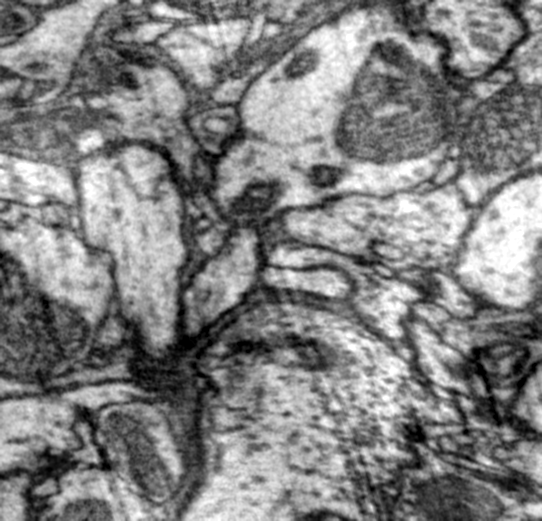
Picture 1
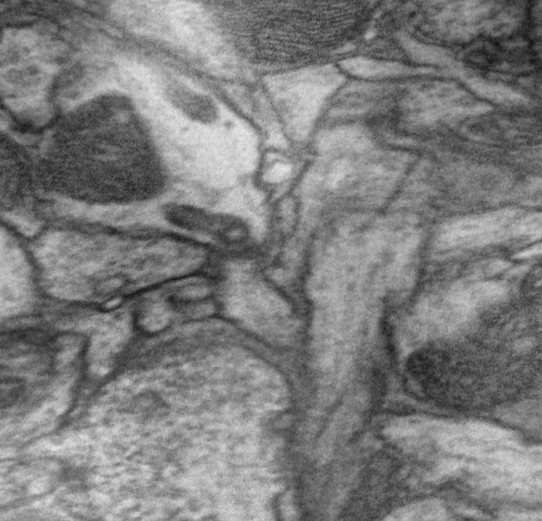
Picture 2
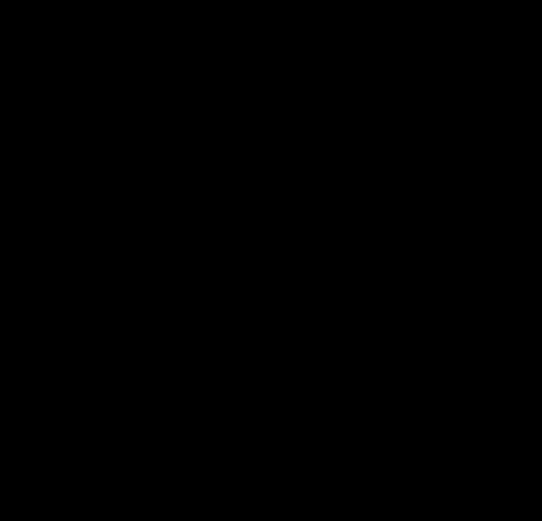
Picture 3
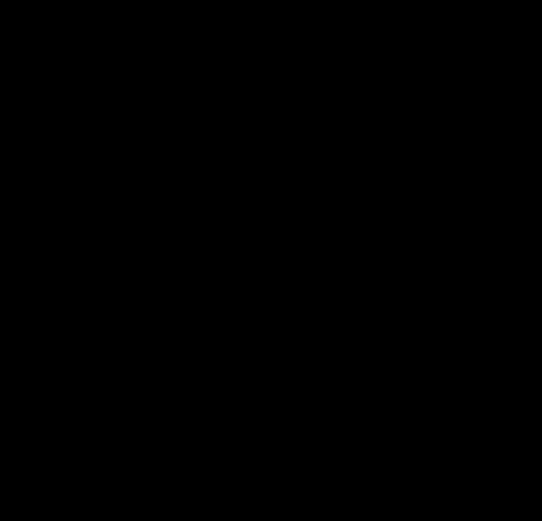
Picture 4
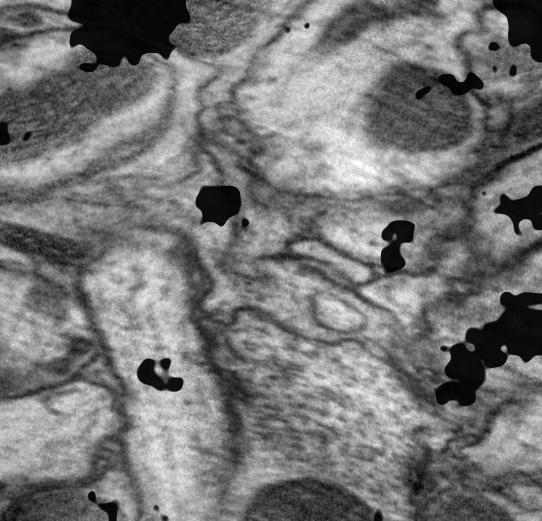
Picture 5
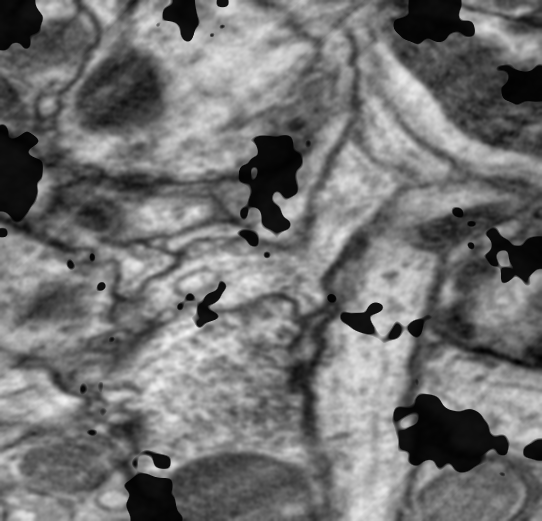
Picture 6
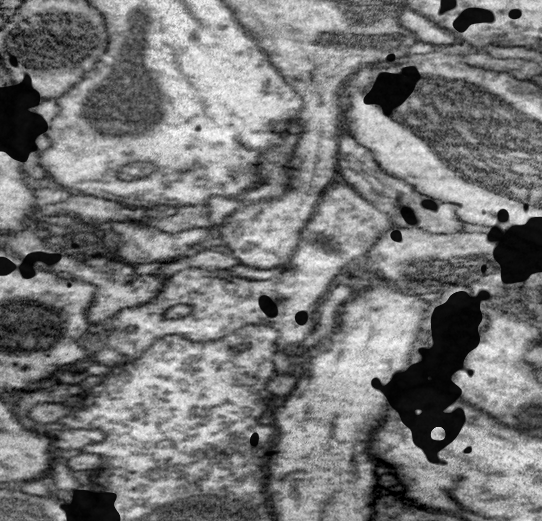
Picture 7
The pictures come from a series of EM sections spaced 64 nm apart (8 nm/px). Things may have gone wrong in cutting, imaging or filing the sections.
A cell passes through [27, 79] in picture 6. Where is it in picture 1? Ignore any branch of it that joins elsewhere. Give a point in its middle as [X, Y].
[476, 18]

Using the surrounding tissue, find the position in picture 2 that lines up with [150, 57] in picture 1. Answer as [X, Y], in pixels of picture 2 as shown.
[353, 93]

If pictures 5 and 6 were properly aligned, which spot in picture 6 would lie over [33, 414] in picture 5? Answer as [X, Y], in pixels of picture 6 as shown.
[501, 380]

